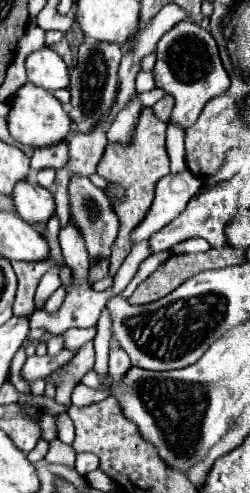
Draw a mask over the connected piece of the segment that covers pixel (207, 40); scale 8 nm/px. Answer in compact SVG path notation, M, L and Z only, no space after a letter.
M182 21L160 39L156 55L158 55L156 67L154 67L156 83L160 89L170 93L176 101L170 121L188 129L196 121L198 111L210 99L214 99L214 95L220 95L230 87L230 77L228 77L226 69L222 67L216 41L200 25L196 25L192 21Z

